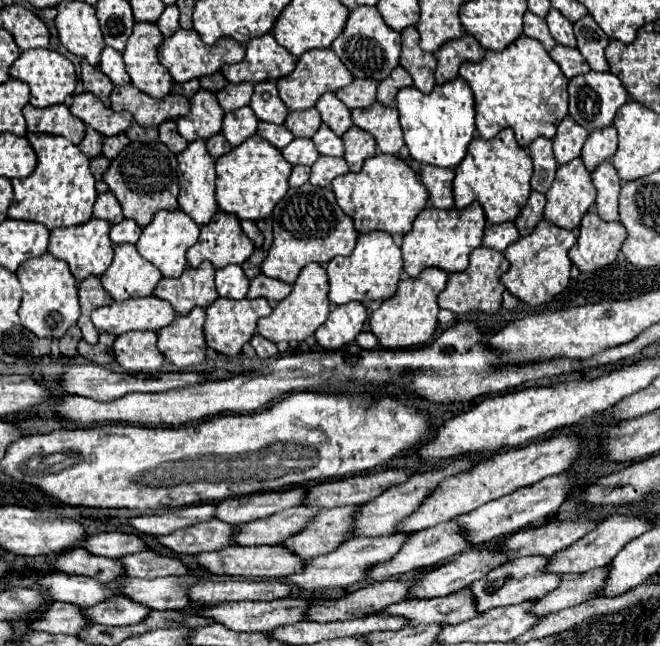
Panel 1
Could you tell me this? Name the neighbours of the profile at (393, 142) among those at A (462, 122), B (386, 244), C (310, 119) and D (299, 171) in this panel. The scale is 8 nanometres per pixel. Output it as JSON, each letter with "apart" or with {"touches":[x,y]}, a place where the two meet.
{"A":{"touches":[400,124]},"B":"apart","C":"apart","D":"apart"}

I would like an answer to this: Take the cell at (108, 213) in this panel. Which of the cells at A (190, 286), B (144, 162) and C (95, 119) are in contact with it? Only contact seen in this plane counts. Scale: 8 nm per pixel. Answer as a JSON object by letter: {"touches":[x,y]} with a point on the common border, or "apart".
{"A":"apart","B":{"touches":[117,202]},"C":"apart"}

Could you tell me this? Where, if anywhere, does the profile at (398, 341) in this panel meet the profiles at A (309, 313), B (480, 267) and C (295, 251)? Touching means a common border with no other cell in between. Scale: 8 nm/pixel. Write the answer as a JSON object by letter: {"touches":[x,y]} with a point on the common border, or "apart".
{"A":"apart","B":{"touches":[441,291]},"C":"apart"}

